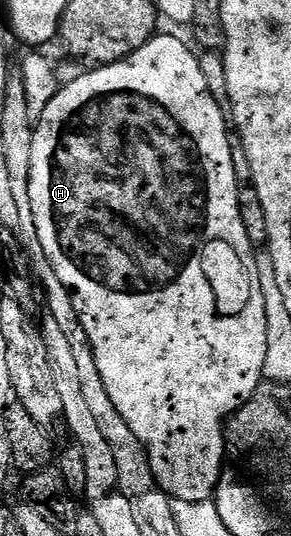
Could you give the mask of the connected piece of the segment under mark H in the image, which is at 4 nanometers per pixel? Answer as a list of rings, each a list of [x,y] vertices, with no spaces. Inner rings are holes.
[[[159,33],[132,55],[116,63],[84,70],[77,81],[60,87],[53,101],[45,105],[45,113],[41,113],[34,124],[32,147],[39,151],[39,155],[35,155],[39,163],[35,163],[35,171],[29,169],[28,183],[41,248],[55,268],[57,278],[72,297],[73,308],[88,334],[105,390],[147,452],[155,481],[171,499],[205,503],[214,496],[215,487],[225,470],[225,424],[234,411],[249,401],[251,394],[265,379],[266,315],[265,298],[258,280],[257,265],[254,264],[255,251],[251,247],[251,235],[247,232],[248,220],[239,207],[241,186],[235,179],[233,157],[230,155],[229,119],[209,93],[199,58],[177,36]],[[91,275],[95,275],[95,279],[103,275],[103,283],[91,283]]]

